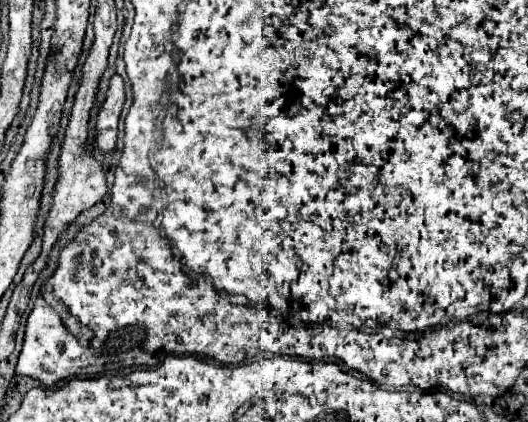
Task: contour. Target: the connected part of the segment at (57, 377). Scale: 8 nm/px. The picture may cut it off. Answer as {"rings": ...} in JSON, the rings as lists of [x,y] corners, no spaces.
{"rings":[[[46,296],[36,298],[34,308],[28,316],[24,346],[16,364],[18,376],[36,376],[36,380],[46,386],[56,386],[60,382],[66,382],[68,378],[78,378],[78,360],[82,360],[82,352],[86,352],[86,348],[82,348],[82,344],[74,340],[74,332],[68,330],[60,314],[62,312],[54,312],[54,308],[50,308]]]}

